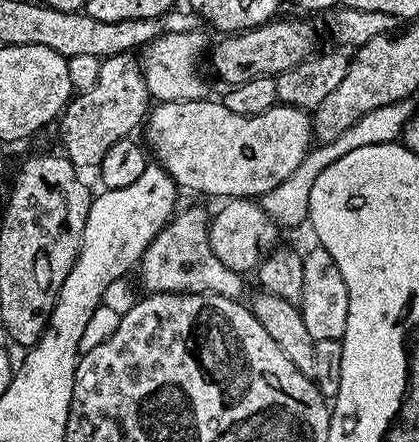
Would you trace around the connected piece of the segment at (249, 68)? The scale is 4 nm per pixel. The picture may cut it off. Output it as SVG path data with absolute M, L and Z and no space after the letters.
M274 18L258 28L248 28L246 32L235 32L220 37L217 45L212 45L213 68L225 86L246 84L255 78L272 76L276 78L283 70L299 66L308 56L318 51L317 32L305 20L281 20Z

